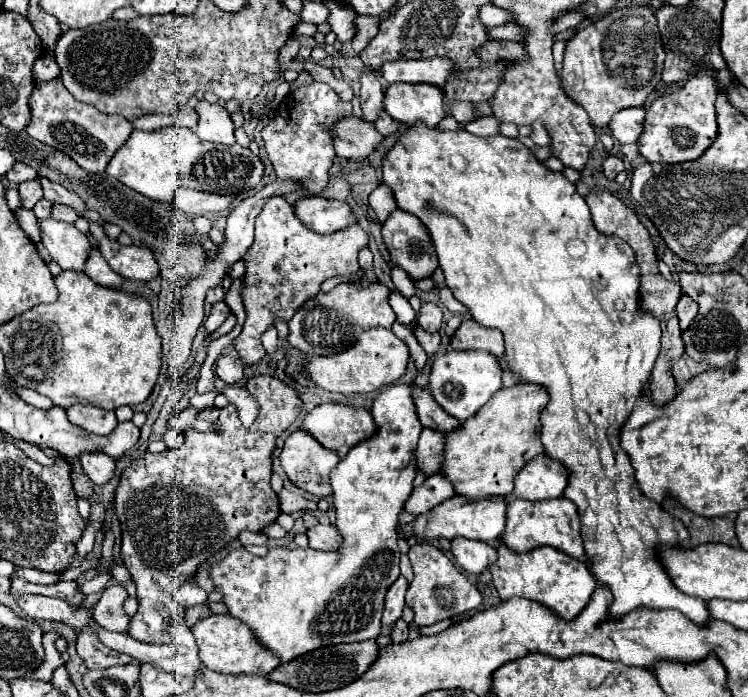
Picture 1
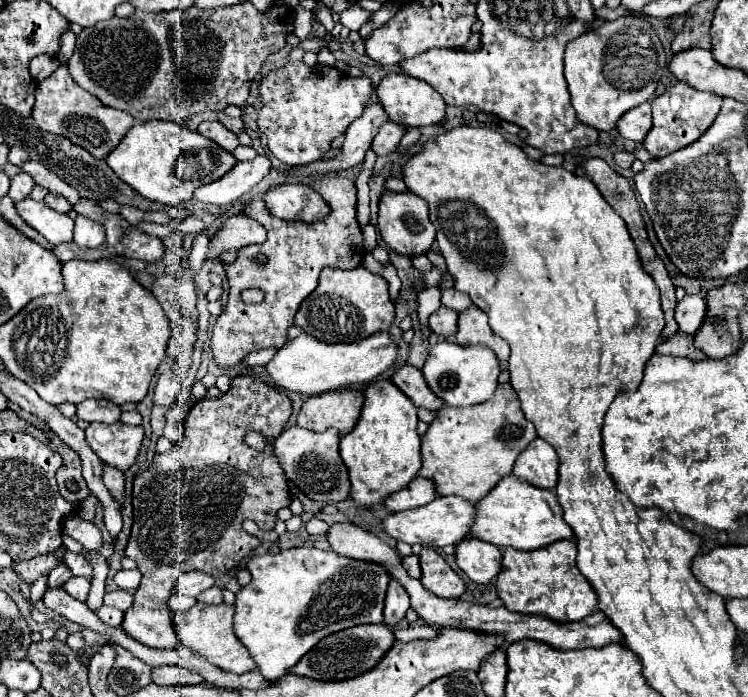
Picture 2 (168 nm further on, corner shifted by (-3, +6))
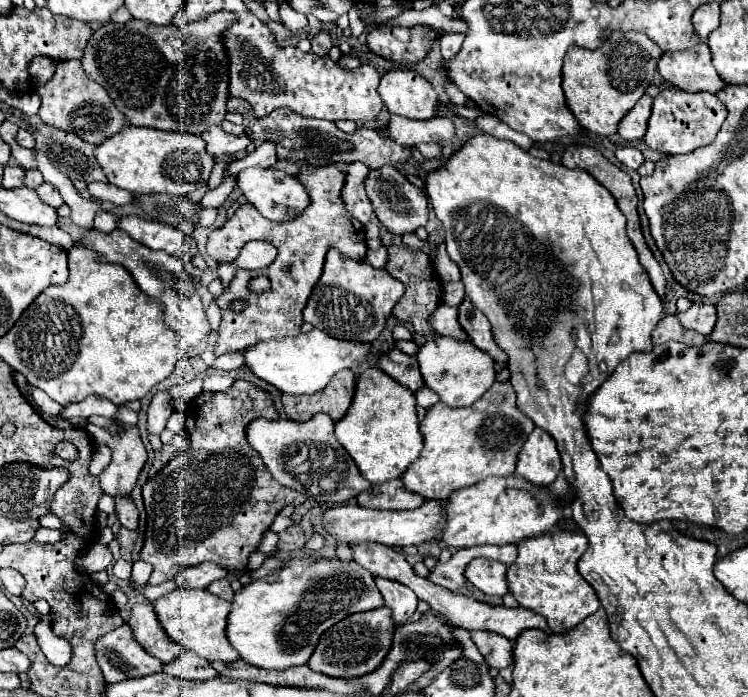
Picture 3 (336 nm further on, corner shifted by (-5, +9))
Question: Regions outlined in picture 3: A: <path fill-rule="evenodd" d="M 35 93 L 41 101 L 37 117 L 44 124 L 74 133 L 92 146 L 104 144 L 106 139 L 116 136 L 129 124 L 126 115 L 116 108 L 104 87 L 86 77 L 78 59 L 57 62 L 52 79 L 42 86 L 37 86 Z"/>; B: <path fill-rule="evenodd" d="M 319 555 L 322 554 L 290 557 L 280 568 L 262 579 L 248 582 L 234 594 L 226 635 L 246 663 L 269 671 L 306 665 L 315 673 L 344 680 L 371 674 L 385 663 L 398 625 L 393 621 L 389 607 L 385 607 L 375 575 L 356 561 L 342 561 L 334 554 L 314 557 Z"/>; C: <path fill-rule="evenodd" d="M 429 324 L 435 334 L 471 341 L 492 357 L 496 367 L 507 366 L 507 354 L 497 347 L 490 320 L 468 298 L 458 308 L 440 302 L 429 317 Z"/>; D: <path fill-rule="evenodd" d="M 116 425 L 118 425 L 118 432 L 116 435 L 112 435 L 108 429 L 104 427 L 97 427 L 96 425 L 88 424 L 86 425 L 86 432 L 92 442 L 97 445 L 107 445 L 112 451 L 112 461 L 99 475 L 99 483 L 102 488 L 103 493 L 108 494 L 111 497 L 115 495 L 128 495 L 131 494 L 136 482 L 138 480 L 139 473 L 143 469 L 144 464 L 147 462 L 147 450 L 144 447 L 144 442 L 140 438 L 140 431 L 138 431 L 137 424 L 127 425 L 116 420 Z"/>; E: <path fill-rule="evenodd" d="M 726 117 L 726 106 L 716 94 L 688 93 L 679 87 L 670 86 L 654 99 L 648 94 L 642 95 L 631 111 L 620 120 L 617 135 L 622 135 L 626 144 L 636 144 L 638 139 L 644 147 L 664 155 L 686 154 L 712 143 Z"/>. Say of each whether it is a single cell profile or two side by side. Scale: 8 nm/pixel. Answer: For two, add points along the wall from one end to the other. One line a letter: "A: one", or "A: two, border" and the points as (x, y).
A: one
B: two, border (384, 606), (350, 614), (346, 618), (342, 618), (332, 624), (319, 637), (306, 664)
C: two, border (458, 308), (457, 318), (459, 325), (469, 339)
D: one
E: two, border (653, 99), (647, 120), (642, 141)

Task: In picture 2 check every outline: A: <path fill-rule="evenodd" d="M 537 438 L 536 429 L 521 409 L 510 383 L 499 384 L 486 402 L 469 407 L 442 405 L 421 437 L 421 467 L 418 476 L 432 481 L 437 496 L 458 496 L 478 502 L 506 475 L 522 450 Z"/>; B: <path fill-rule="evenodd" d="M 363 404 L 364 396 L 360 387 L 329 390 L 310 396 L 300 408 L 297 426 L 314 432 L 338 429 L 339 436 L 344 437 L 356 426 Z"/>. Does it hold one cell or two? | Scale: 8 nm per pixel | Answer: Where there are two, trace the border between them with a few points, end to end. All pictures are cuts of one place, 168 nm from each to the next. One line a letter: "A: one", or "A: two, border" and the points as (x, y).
A: one
B: one

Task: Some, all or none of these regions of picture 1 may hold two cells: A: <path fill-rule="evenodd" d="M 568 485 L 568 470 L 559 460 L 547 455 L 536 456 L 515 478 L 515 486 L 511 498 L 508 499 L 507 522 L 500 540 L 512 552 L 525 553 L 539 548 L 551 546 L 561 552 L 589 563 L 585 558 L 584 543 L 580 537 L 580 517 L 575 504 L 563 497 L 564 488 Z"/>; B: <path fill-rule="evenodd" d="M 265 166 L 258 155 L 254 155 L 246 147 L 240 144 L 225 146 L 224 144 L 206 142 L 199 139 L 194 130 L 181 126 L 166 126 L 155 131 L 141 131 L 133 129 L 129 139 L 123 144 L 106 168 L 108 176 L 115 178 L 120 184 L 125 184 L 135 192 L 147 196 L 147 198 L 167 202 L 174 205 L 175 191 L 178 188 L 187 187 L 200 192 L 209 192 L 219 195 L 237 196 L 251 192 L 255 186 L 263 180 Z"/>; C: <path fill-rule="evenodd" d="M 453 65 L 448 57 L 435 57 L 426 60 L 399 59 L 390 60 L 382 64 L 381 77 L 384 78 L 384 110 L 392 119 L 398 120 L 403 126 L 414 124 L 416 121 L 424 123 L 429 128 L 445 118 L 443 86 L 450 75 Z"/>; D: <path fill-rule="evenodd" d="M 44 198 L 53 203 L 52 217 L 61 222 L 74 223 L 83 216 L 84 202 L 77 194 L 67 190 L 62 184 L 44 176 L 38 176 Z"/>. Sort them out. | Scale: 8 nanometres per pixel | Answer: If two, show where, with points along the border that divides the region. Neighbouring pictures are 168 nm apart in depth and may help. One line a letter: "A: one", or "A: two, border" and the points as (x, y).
A: two, border (513, 497), (518, 496), (521, 499), (530, 501), (562, 497)
B: one
C: two, border (386, 85), (397, 81), (422, 81), (438, 85), (442, 89)
D: two, border (53, 204), (63, 203), (69, 205), (79, 217)

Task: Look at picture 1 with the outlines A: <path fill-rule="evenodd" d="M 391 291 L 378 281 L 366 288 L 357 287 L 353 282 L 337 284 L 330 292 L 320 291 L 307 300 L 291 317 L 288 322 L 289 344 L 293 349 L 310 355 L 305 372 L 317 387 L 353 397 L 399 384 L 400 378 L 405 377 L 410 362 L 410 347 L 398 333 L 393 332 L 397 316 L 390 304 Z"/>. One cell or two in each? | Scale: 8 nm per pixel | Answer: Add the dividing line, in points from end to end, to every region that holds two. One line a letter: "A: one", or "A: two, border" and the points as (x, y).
A: two, border (391, 329), (371, 327), (343, 351), (331, 355), (310, 355)

